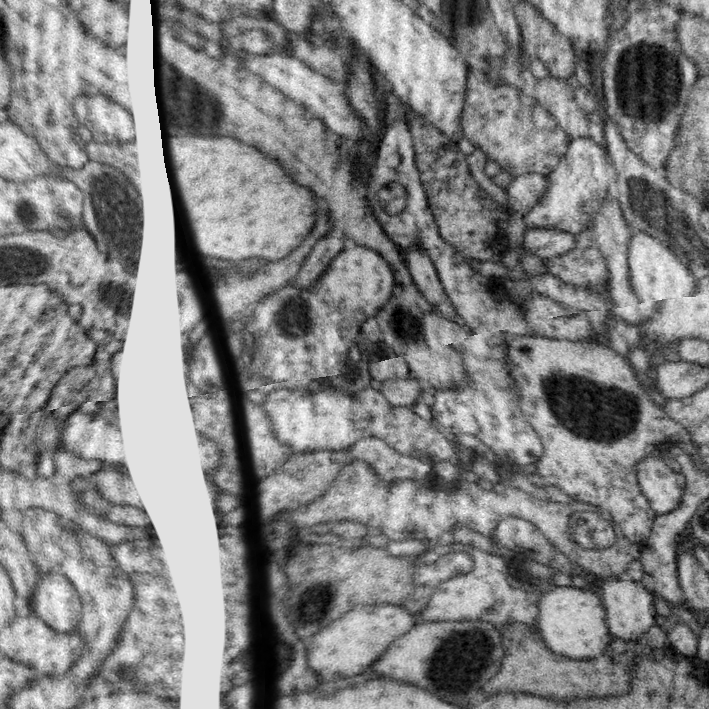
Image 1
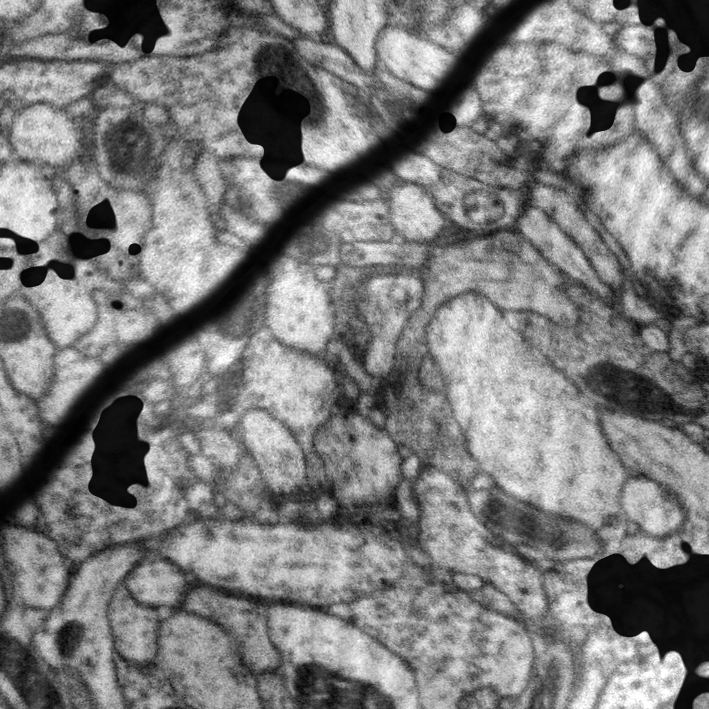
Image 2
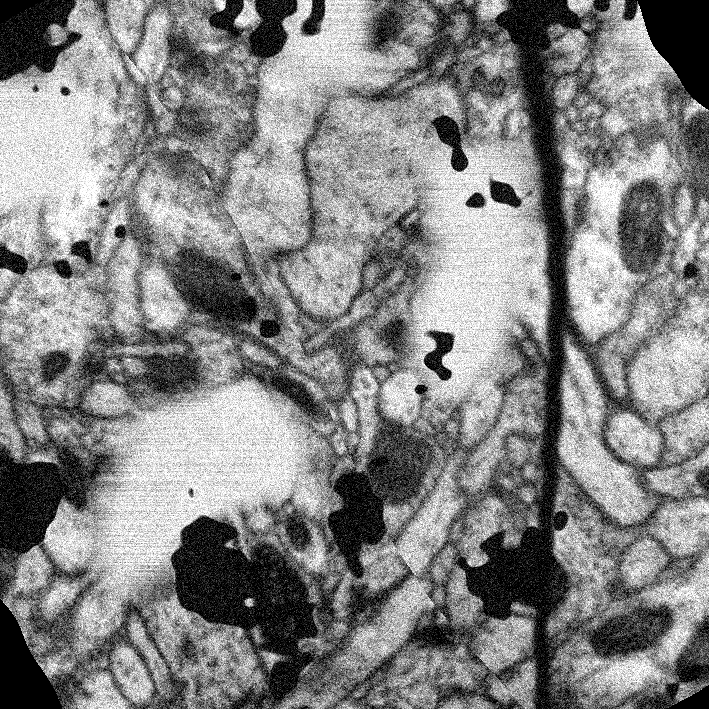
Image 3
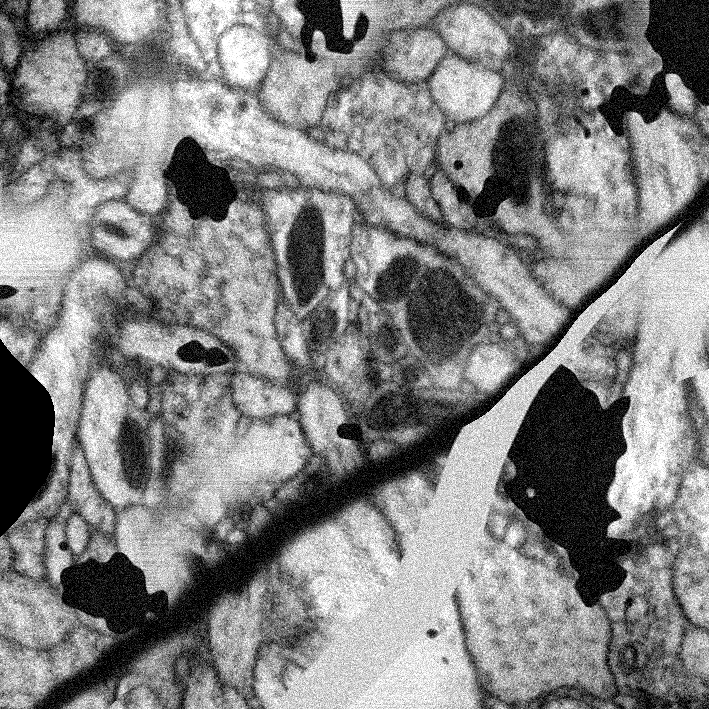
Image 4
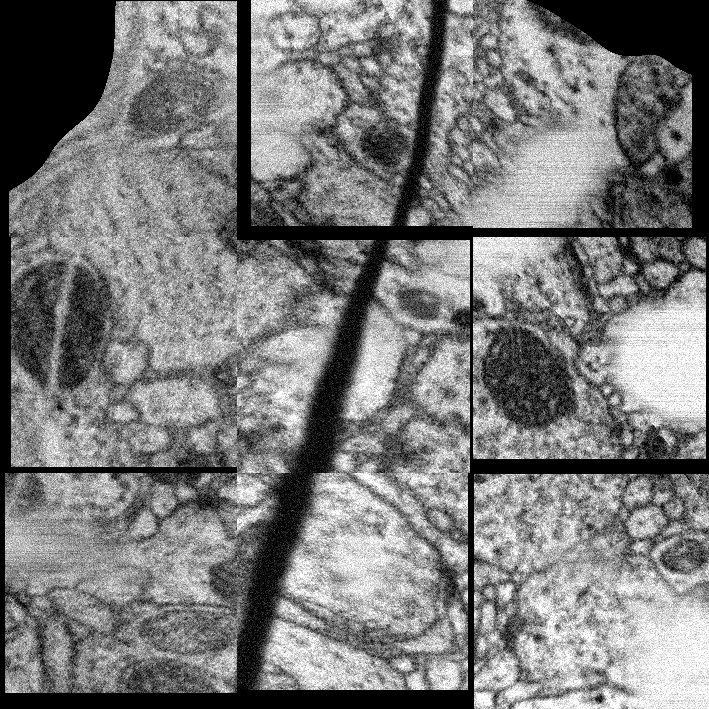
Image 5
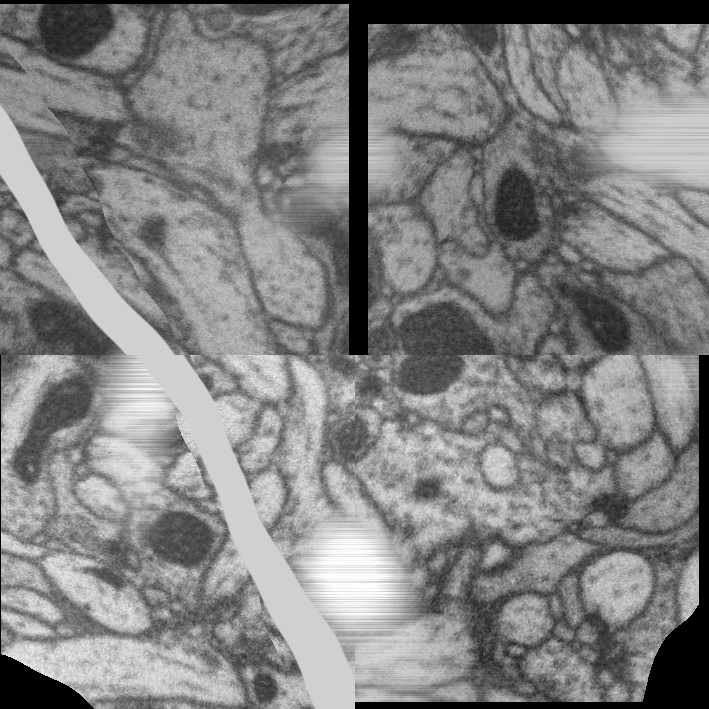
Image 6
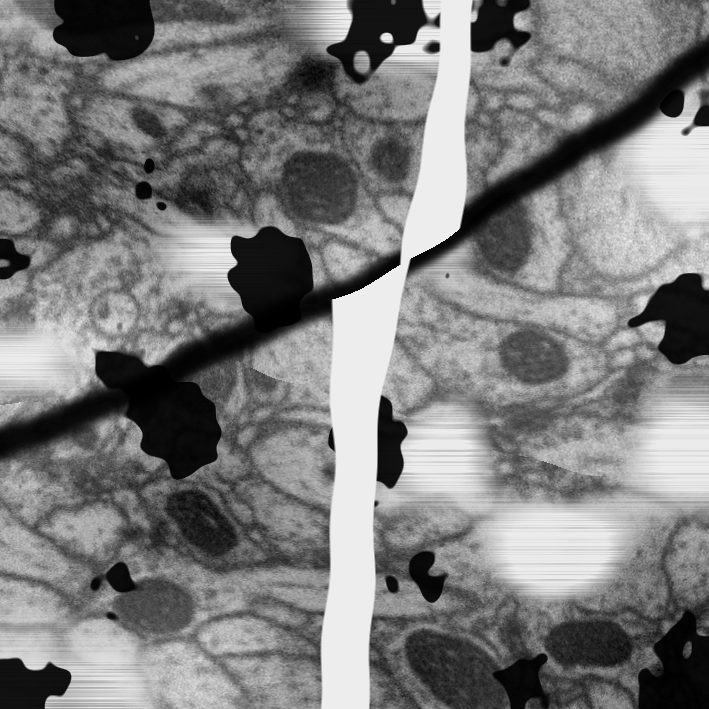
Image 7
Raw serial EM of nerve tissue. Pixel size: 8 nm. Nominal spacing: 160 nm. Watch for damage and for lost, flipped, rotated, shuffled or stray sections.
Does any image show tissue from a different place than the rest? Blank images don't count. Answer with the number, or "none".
5

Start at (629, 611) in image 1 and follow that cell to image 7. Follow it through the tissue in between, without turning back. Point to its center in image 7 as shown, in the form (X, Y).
(14, 211)

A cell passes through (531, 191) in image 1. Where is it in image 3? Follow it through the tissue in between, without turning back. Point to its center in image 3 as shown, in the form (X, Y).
(108, 398)

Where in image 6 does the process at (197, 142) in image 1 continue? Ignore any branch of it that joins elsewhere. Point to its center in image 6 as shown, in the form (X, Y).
(202, 92)

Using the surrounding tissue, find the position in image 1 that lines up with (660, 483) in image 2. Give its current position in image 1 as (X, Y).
(109, 106)

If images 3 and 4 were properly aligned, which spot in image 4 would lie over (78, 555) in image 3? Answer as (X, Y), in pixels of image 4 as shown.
(92, 363)

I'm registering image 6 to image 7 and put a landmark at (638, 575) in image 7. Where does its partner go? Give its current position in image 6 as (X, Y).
(196, 40)

